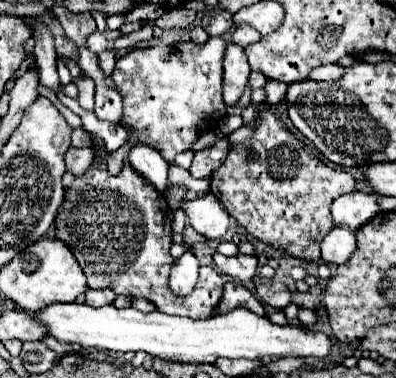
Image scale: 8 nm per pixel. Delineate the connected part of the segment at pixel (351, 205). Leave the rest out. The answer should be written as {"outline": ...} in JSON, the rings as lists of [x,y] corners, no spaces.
{"outline":[[[350,192],[342,194],[332,202],[332,220],[338,228],[358,230],[368,218],[380,212],[376,194],[364,194],[364,192]]]}

